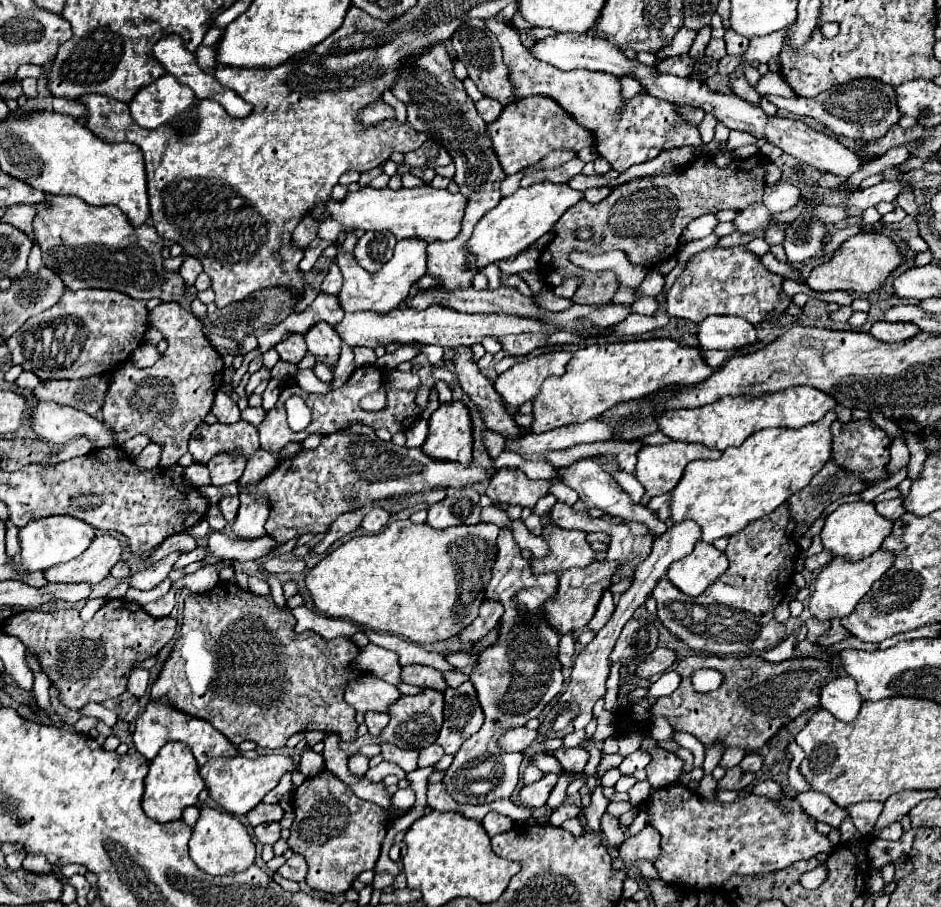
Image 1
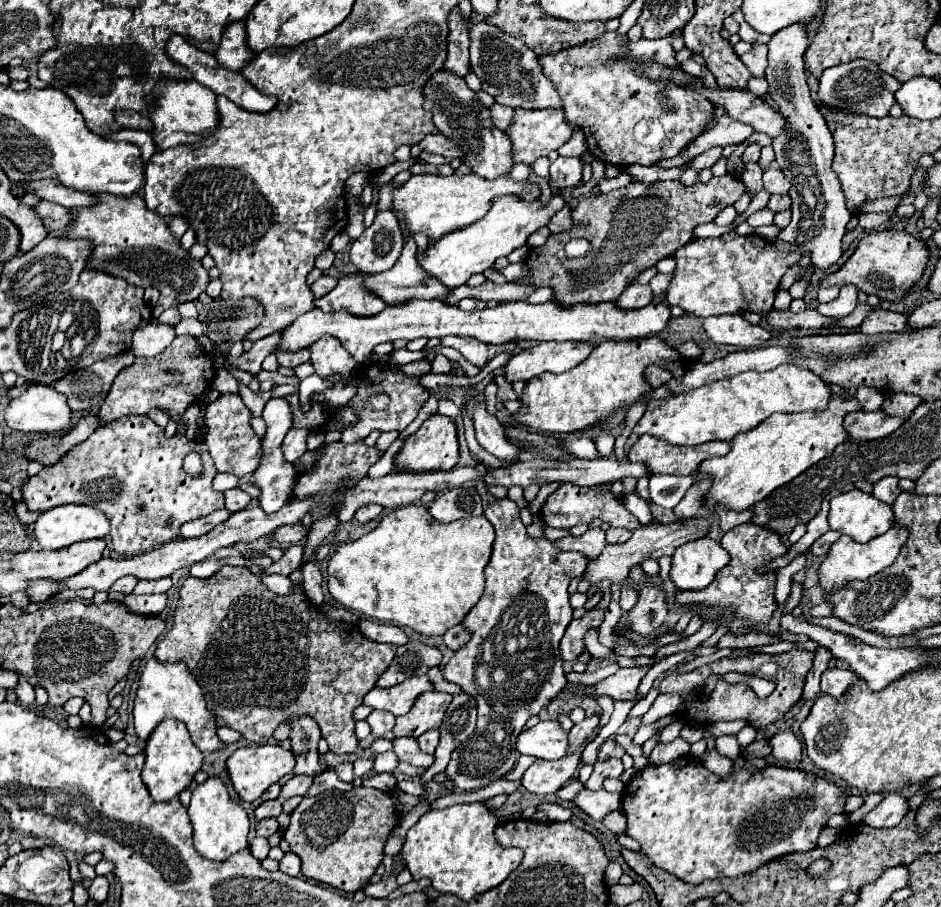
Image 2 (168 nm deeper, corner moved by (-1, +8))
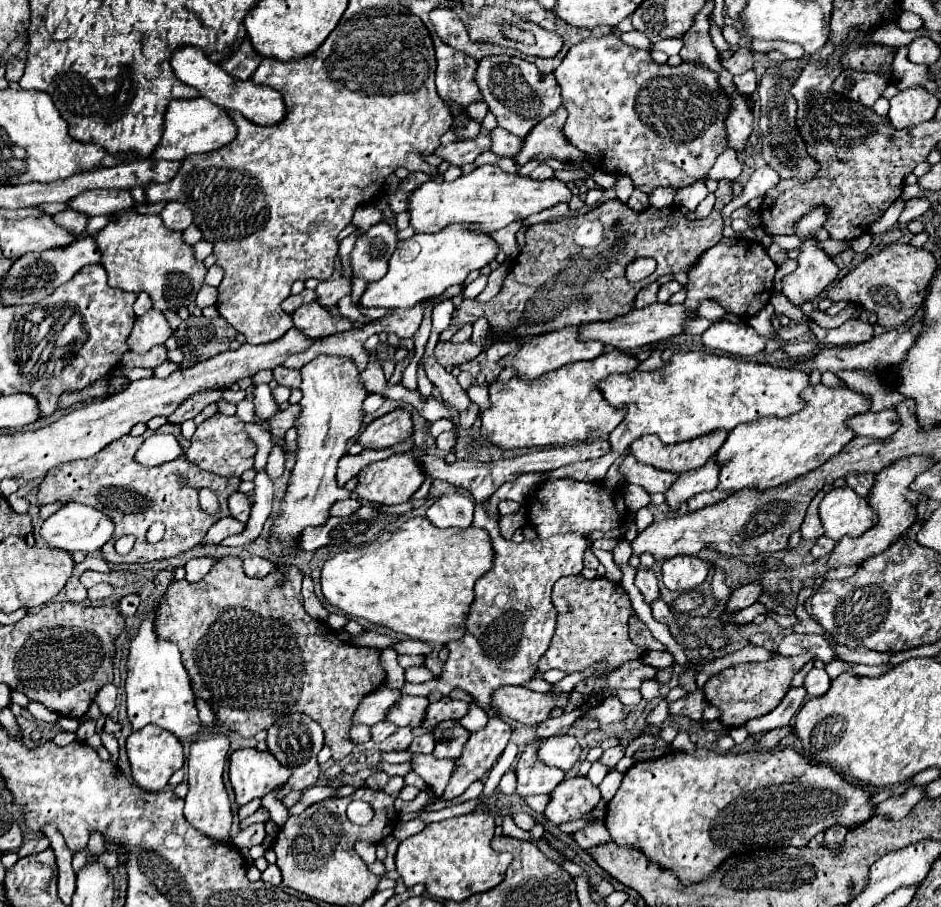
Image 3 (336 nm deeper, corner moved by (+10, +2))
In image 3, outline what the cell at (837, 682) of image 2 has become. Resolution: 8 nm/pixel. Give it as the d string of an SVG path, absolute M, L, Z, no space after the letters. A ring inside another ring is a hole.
M813 668L807 678L805 678L805 684L803 684L809 692L809 696L823 696L829 686L831 686L831 678L827 676L825 670L819 670L819 668Z

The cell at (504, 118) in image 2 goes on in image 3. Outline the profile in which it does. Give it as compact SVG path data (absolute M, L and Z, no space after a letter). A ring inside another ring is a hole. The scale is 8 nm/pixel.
M497 126L495 130L491 130L491 150L499 156L509 156L513 158L517 154L517 148L521 148L521 138L513 136L509 130Z

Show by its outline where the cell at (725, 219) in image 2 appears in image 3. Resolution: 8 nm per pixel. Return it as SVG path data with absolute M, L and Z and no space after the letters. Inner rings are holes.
M761 166L761 168L757 168L757 170L751 174L749 182L745 184L743 194L741 194L739 198L731 200L731 202L725 206L725 208L721 210L721 216L723 216L723 218L729 218L731 216L731 212L733 212L735 208L745 206L751 198L765 196L771 188L775 188L775 186L777 186L777 182L779 182L779 176L777 176L777 172L775 172L773 168L769 168L769 166Z

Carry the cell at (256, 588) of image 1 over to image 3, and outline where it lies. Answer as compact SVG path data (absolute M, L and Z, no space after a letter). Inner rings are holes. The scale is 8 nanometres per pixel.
M255 556L255 558L243 560L243 568L245 568L245 574L251 578L265 578L269 572L275 570L275 562Z

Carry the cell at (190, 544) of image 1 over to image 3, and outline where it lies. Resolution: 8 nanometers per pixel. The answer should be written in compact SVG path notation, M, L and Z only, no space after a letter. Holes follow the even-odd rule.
M227 516L227 518L223 518L223 520L217 520L217 522L209 528L209 532L207 532L205 538L203 538L203 544L219 544L223 538L233 536L233 534L239 534L239 532L243 532L243 530L245 530L245 524L241 524L239 520Z

